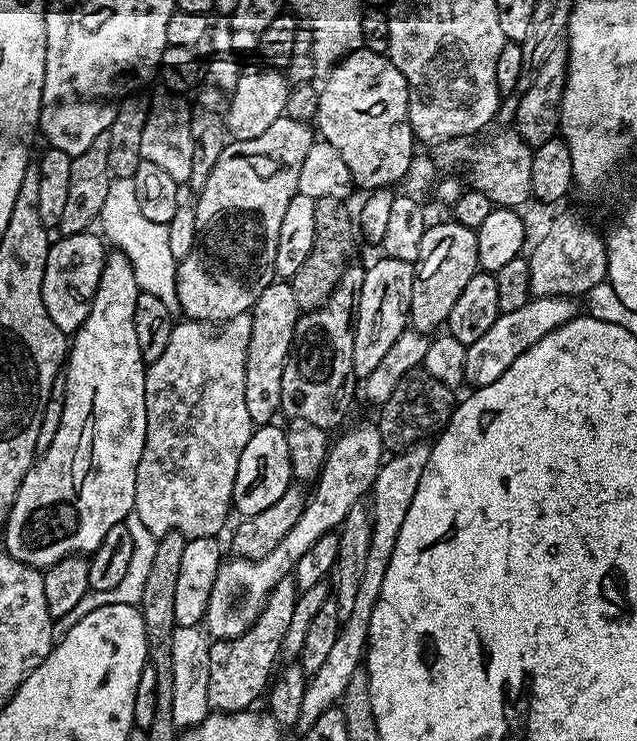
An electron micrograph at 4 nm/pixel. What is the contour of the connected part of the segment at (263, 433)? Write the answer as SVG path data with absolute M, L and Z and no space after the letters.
M275 423L265 424L257 427L253 431L250 442L246 442L246 450L242 450L242 458L238 461L237 477L234 478L233 496L231 507L237 512L240 511L241 517L262 514L262 510L267 510L286 494L286 490L293 487L292 467L290 466L290 454L288 453L288 437L283 427L276 428Z

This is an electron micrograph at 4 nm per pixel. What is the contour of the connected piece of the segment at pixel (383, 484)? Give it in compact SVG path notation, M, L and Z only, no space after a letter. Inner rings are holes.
M421 442L410 446L405 452L389 455L381 463L370 493L372 533L366 570L362 573L362 582L358 585L358 594L354 597L350 618L341 623L338 642L334 642L326 662L322 662L321 668L311 673L307 681L300 711L301 725L313 724L323 712L333 707L343 696L353 674L361 671L362 661L366 656L370 614L374 614L374 606L382 590L382 578L386 578L386 566L390 566L390 558L394 554L394 542L398 542L398 530L402 530L402 522L410 511L410 502L414 502L414 494L418 491L418 482L422 482L422 470L426 470L431 449L431 443Z

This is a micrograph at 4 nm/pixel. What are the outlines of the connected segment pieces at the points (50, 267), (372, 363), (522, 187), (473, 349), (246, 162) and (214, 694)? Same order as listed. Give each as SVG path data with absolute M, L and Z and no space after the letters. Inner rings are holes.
M89 230L60 236L48 245L46 270L42 274L42 302L46 306L46 314L50 314L50 322L65 334L76 333L82 322L86 322L86 314L90 314L90 306L102 278L106 244L94 233Z
M381 255L379 259L364 268L360 300L356 304L352 374L357 378L369 376L377 368L378 362L382 362L382 357L390 351L390 346L398 342L398 338L410 324L408 311L412 287L416 281L413 265L385 255Z
M500 130L496 136L496 140L480 140L484 138L473 138L471 136L459 136L453 140L442 140L435 145L436 164L448 174L455 173L455 168L465 168L468 171L468 184L476 188L482 194L486 194L486 198L490 198L493 205L501 208L523 209L523 204L527 200L533 199L532 187L530 186L530 164L532 162L532 149L528 147L515 130Z
M538 296L528 300L526 306L521 306L519 310L501 312L494 326L490 326L490 330L486 330L486 334L482 334L478 342L467 345L465 381L469 385L472 383L473 389L478 389L490 386L494 378L502 378L502 374L506 374L510 362L514 362L518 354L530 350L534 342L542 342L546 334L558 330L558 326L570 322L577 315L578 308L572 304L575 303L567 296Z
M283 115L278 118L278 122L273 122L270 130L265 130L262 134L258 134L258 138L232 140L226 144L222 154L218 157L218 162L214 165L214 170L210 171L206 186L202 188L195 197L196 200L194 200L196 242L193 249L186 255L186 258L179 261L176 266L176 289L180 295L180 312L187 319L198 320L205 326L219 326L224 321L234 318L238 314L251 312L252 307L258 302L262 290L266 290L266 286L270 286L277 279L277 274L274 270L274 254L278 250L278 230L282 230L282 217L286 215L286 210L290 207L290 198L294 198L298 192L298 174L302 174L302 161L306 159L306 154L310 151L313 139L313 129L307 123L294 121L292 118Z
M286 578L274 586L268 595L262 614L242 634L233 640L217 640L210 643L210 698L209 709L218 712L243 712L251 709L256 699L265 695L277 667L276 659L281 659L286 630L294 615L298 589L295 579Z

